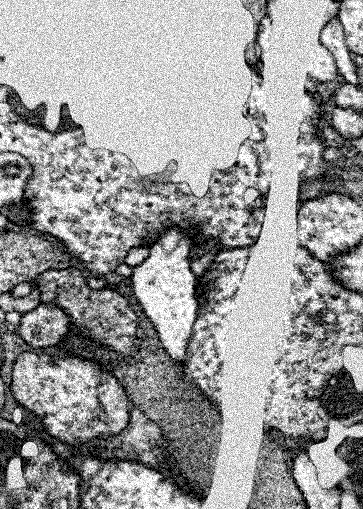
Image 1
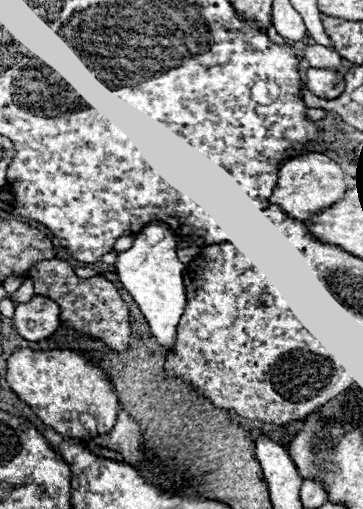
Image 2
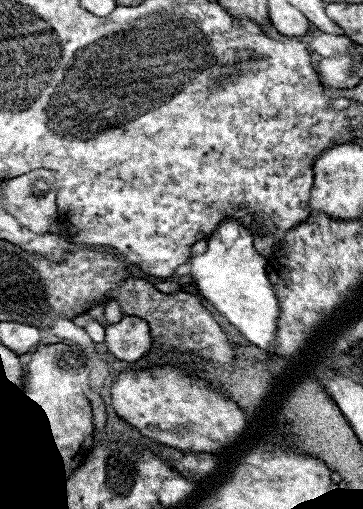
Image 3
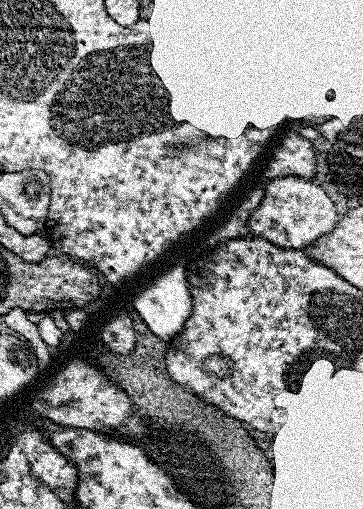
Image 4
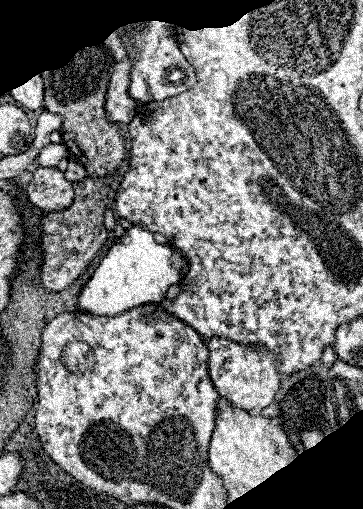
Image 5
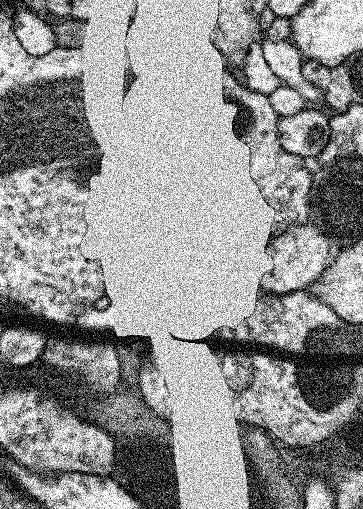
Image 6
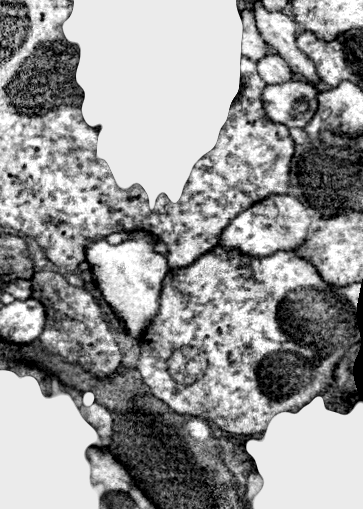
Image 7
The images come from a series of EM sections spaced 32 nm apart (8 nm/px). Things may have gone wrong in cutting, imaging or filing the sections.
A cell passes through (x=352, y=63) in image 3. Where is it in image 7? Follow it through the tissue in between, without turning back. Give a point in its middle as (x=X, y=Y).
(x=293, y=105)

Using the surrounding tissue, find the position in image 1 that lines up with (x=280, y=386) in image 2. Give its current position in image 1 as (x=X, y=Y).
(x=328, y=403)

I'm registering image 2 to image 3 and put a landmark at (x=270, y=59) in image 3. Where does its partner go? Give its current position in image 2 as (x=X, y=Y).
(x=263, y=56)

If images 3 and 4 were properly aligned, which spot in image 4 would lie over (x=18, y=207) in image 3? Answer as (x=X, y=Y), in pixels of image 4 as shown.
(x=10, y=203)

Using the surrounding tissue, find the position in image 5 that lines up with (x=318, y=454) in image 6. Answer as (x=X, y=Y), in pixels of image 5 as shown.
(x=39, y=460)

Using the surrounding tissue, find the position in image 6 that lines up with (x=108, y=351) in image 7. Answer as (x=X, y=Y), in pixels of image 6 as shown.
(x=107, y=367)

